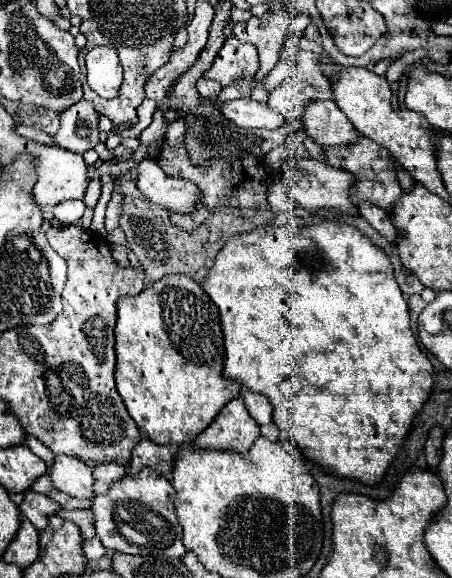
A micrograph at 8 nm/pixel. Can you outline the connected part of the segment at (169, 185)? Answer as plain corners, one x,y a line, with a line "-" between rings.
143,159
135,167
137,189
157,205
177,213
191,213
199,201
199,191
193,183
169,177
155,159

